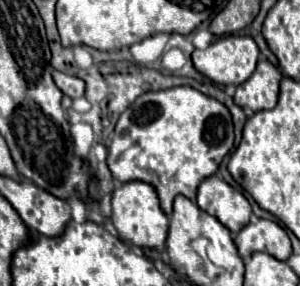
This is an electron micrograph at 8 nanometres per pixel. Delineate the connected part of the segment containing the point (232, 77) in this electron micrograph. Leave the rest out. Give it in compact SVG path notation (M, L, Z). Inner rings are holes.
M221 36L205 50L191 54L197 72L205 74L215 84L243 84L255 70L259 48L251 36Z

